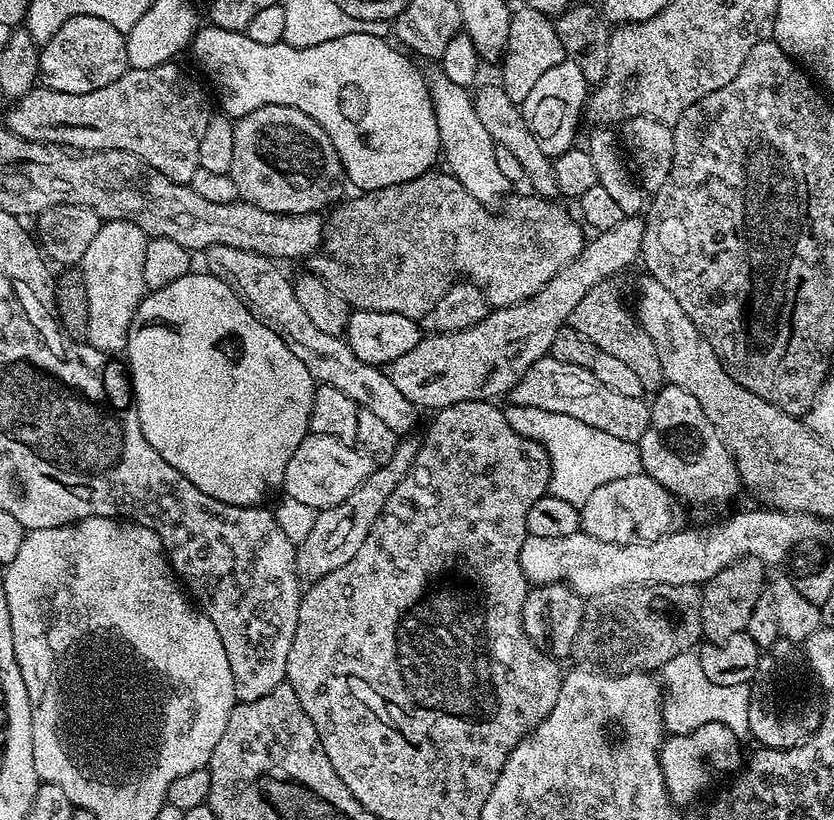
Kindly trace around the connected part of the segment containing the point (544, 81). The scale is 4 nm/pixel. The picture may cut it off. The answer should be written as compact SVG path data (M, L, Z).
M567 58L551 70L546 70L542 78L538 78L538 83L530 90L530 94L526 94L522 111L526 126L530 126L530 134L534 134L542 154L555 158L577 143L576 131L580 128L580 120L582 124L589 95L590 86L586 78L582 78L582 70L578 70L578 66L574 66L574 62Z

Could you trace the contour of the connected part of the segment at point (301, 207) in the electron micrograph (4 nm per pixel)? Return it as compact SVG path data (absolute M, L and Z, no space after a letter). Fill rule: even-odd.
M267 104L239 117L234 124L234 162L230 173L239 199L274 214L306 214L320 212L335 205L345 195L344 167L322 126L302 110L290 106Z

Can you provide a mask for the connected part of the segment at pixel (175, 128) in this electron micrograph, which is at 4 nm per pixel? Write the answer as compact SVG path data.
M169 62L153 68L129 68L116 82L86 94L62 94L37 86L13 103L16 105L2 120L3 127L23 140L60 144L77 152L126 150L141 156L146 163L154 166L154 170L166 174L166 178L174 183L191 185L194 174L200 168L198 146L202 146L202 134L206 134L214 108L208 105L207 94L178 65Z

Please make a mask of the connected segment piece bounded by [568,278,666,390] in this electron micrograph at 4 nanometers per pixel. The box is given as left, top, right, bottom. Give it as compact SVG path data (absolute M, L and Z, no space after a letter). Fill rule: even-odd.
M612 278L606 279L590 289L586 298L582 298L578 306L574 306L568 324L578 330L578 334L590 338L597 352L611 354L624 365L630 366L630 370L634 370L634 375L642 381L645 390L659 390L666 381L662 374L662 362L658 362L658 350L654 342L650 342L650 334L646 334L646 330L637 320L635 311L629 305L629 309L624 305L624 296L616 282Z

